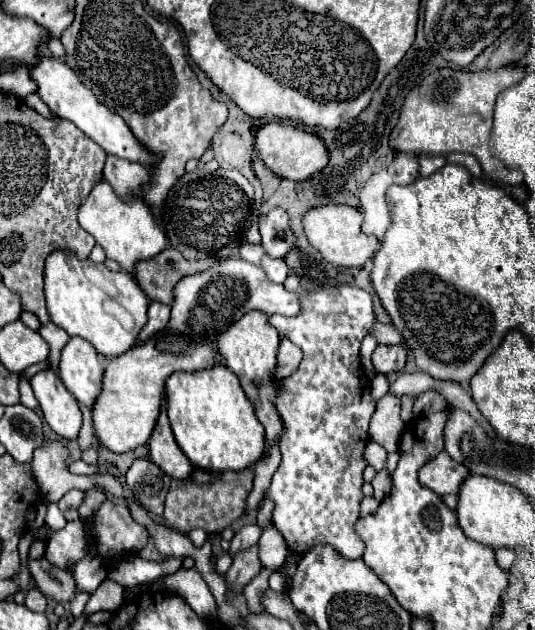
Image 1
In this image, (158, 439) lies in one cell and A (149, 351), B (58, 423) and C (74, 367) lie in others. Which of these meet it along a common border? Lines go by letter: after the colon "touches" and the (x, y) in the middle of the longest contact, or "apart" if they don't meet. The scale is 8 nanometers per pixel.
A: touches (155, 424)
B: apart
C: apart

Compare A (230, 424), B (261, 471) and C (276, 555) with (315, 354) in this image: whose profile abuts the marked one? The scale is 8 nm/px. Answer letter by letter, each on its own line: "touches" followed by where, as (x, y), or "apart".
A: apart
B: touches (276, 468)
C: touches (282, 535)

